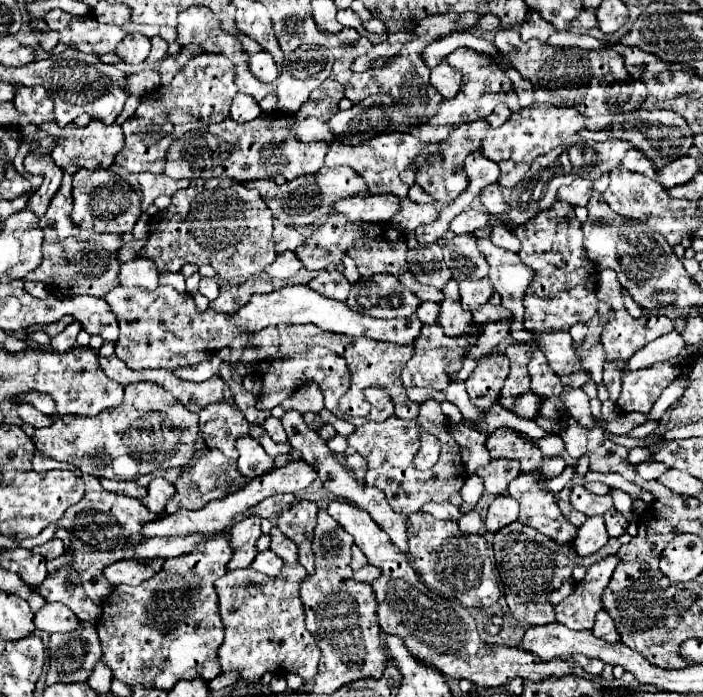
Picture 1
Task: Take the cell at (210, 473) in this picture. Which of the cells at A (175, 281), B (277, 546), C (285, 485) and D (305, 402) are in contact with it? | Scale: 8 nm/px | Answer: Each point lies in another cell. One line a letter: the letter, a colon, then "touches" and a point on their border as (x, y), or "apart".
A: apart
B: apart
C: touches (207, 503)
D: apart

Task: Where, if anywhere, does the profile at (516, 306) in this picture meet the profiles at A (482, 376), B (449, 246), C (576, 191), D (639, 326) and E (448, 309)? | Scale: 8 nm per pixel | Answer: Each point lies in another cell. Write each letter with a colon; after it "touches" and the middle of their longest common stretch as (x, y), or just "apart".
A: apart
B: touches (483, 256)
C: apart
D: apart
E: apart

